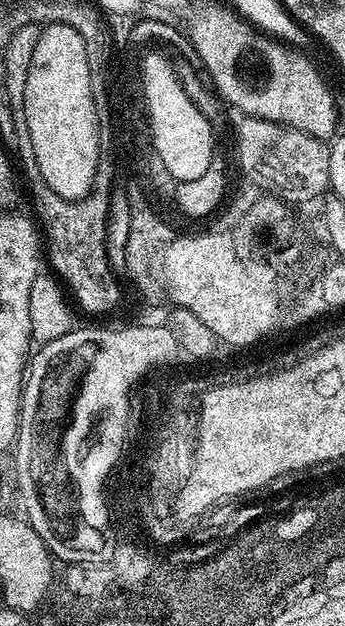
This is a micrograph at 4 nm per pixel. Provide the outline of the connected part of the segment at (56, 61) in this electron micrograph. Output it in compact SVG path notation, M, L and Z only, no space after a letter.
M47 24L41 31L34 50L28 53L28 64L20 85L20 105L23 105L20 114L26 120L26 136L32 143L32 155L36 155L36 167L40 167L44 183L48 183L48 187L65 201L80 201L93 189L98 161L97 111L89 83L85 45L70 26Z

